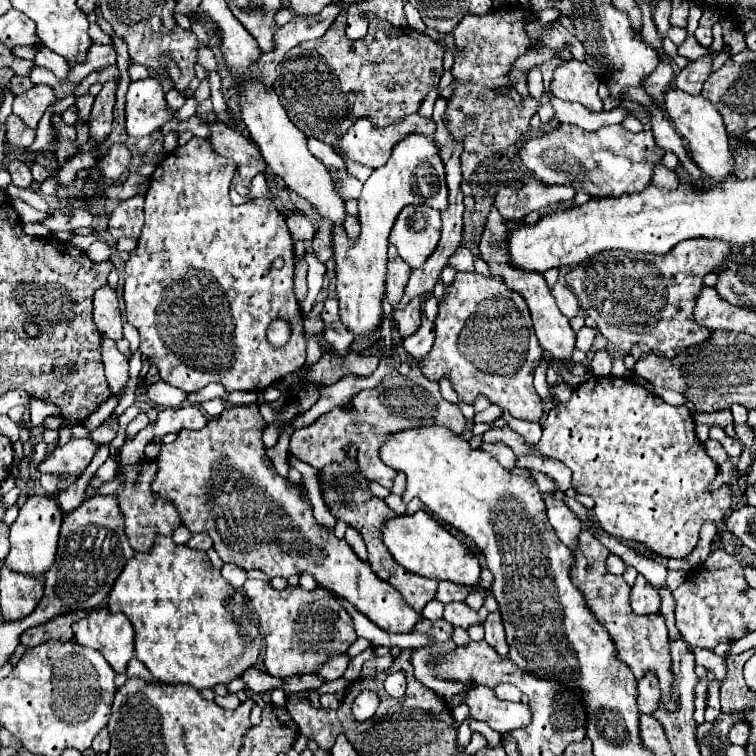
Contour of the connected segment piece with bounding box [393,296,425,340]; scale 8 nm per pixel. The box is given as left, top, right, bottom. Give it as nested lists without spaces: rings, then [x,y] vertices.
[[[425,296],[423,298],[413,298],[413,302],[409,302],[409,308],[405,308],[405,310],[401,310],[401,312],[397,312],[393,316],[401,340],[405,340],[407,336],[411,336],[411,334],[415,334],[419,330],[419,326],[421,326],[419,308],[421,308],[423,300],[425,300]]]

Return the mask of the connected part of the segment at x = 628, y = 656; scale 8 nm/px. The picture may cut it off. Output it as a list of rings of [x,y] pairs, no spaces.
[[[583,530],[577,538],[577,550],[571,554],[575,556],[575,564],[571,566],[571,578],[573,584],[581,590],[587,608],[591,614],[607,628],[611,640],[615,642],[617,650],[617,660],[627,664],[635,678],[641,680],[647,672],[655,672],[661,688],[661,702],[667,712],[677,712],[679,702],[673,700],[673,672],[671,672],[671,652],[669,652],[669,636],[667,636],[667,626],[665,618],[657,612],[651,616],[637,616],[631,606],[629,606],[629,584],[621,580],[621,576],[609,574],[606,568],[606,560],[609,556],[607,548],[595,540],[595,536],[589,530]]]

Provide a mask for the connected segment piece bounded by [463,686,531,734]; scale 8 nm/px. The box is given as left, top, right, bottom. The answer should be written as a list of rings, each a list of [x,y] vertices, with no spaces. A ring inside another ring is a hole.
[[[475,686],[465,690],[463,704],[469,706],[469,718],[487,722],[499,734],[505,734],[513,728],[521,728],[529,724],[531,718],[527,704],[497,700],[495,692],[487,686]]]

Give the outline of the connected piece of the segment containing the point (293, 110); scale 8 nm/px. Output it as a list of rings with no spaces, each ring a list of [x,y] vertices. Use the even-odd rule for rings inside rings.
[[[345,12],[337,16],[325,38],[317,42],[303,42],[285,54],[285,58],[277,66],[275,92],[281,98],[281,104],[287,110],[289,120],[303,128],[305,122],[321,122],[321,118],[337,118],[337,110],[349,110],[353,114],[353,122],[357,118],[369,118],[375,126],[389,126],[397,120],[419,110],[423,98],[439,84],[443,74],[443,52],[439,44],[435,44],[427,34],[415,32],[413,28],[397,30],[387,20],[369,14],[369,32],[363,40],[349,40],[345,36]]]

